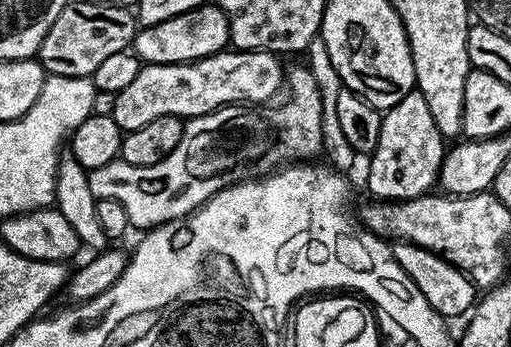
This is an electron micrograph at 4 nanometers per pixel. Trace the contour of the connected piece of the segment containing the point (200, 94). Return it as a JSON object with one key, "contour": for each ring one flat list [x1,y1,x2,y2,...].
{"contour":[[225,49,193,63,145,63,134,81,130,81,126,89,116,92,112,120,127,133,142,129,142,125,155,121,157,117,191,117,205,115,219,107,267,104,277,98,275,95,286,83,285,68,280,68,276,59,279,58,270,51]]}

